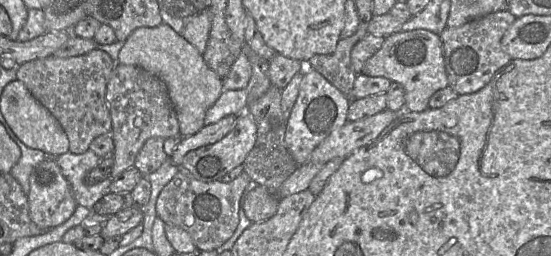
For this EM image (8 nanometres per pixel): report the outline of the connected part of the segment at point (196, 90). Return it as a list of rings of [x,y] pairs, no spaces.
[[[164,22],[156,27],[140,27],[124,41],[118,56],[122,65],[133,65],[159,77],[167,85],[183,137],[205,126],[207,110],[224,91],[222,79],[211,70],[198,50]]]

